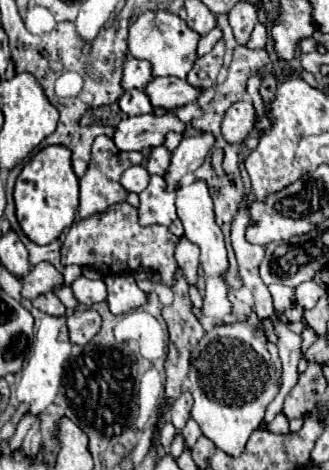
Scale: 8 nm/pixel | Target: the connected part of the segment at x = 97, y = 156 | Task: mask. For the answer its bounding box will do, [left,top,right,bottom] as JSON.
[78,135,144,219]

